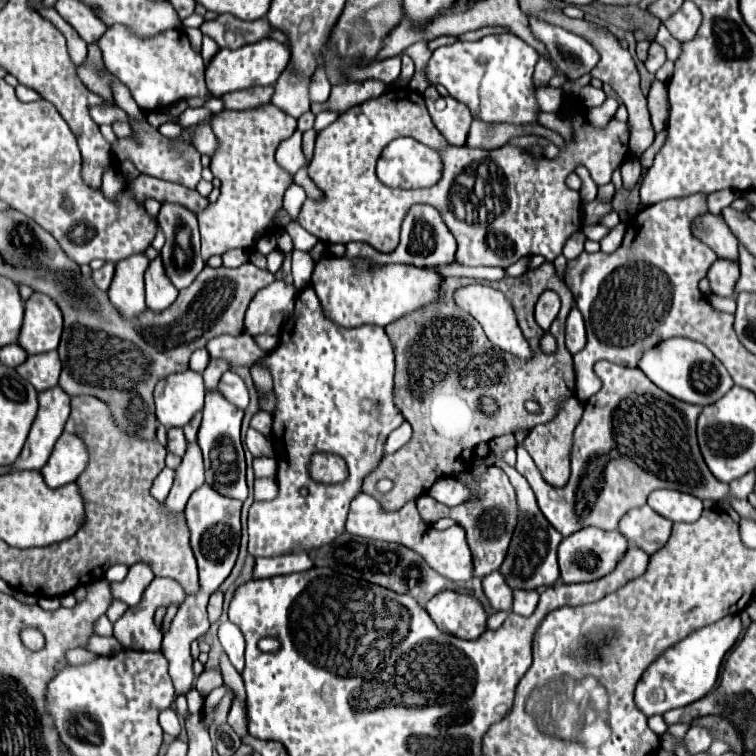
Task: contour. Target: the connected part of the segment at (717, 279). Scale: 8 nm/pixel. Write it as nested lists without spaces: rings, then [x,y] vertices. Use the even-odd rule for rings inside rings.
[[[716,260],[708,270],[710,290],[722,298],[734,298],[734,282],[738,282],[738,264],[728,260]]]

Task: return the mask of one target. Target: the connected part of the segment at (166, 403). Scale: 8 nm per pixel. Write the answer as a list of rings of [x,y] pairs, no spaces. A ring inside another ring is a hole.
[[[198,372],[172,374],[154,390],[156,416],[166,428],[184,428],[204,406],[204,380]]]

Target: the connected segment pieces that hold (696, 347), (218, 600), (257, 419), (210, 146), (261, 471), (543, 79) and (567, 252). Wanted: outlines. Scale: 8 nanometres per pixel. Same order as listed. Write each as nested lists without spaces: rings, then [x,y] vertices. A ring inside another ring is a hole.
[[[668,338],[656,348],[650,348],[644,352],[638,368],[666,394],[696,406],[714,404],[734,386],[734,380],[724,364],[706,346],[688,338]]]
[[[212,594],[210,596],[210,602],[208,602],[208,620],[210,622],[218,622],[220,614],[222,614],[222,600],[224,600],[222,594]]]
[[[260,410],[258,414],[254,414],[250,426],[256,428],[256,430],[262,430],[262,432],[270,432],[270,428],[272,428],[272,414]]]
[[[206,126],[206,130],[200,130],[200,128],[198,128],[194,134],[196,134],[194,146],[198,148],[198,152],[212,158],[212,156],[216,154],[216,150],[218,150],[218,138],[214,136],[212,128],[208,128],[208,126]]]
[[[254,458],[254,476],[256,478],[274,478],[276,476],[276,460]]]
[[[540,55],[533,74],[534,85],[536,88],[547,86],[549,80],[555,75],[555,73],[553,66]]]
[[[576,232],[574,236],[570,236],[570,240],[566,242],[566,246],[564,246],[564,256],[568,258],[568,260],[574,260],[574,258],[578,258],[580,256],[580,252],[584,250],[584,242],[586,242],[586,236],[582,234],[582,232]]]

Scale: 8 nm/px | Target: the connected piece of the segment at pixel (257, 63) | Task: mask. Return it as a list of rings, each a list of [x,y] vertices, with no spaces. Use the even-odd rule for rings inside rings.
[[[272,38],[242,46],[238,50],[218,50],[216,56],[206,66],[206,86],[216,98],[252,86],[272,86],[288,62],[290,62],[290,48]]]

